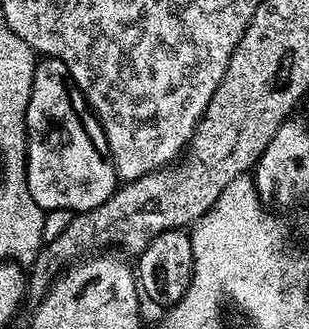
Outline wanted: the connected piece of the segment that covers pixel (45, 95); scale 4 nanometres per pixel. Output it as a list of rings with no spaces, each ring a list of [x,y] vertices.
[[[42,57],[35,62],[26,114],[25,159],[28,193],[32,193],[32,201],[45,212],[64,209],[77,213],[96,209],[119,186],[98,118],[90,110],[82,90],[74,84],[64,61],[59,59]]]

